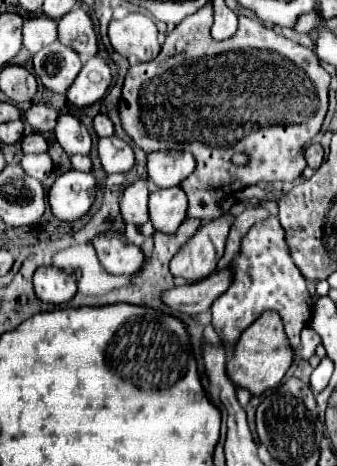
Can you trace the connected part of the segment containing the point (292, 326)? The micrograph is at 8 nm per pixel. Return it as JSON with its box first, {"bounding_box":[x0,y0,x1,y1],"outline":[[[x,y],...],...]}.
{"bounding_box":[213,216,313,350],"outline":[[[275,216],[267,218],[265,222],[255,224],[249,234],[243,238],[241,252],[233,260],[235,280],[225,294],[221,294],[213,306],[213,328],[225,344],[233,344],[239,340],[241,332],[253,324],[265,310],[279,312],[289,346],[297,350],[299,346],[299,332],[309,324],[313,314],[313,298],[307,292],[305,278],[297,270],[295,262],[289,256],[289,248],[285,242],[285,230],[281,228]]]}

